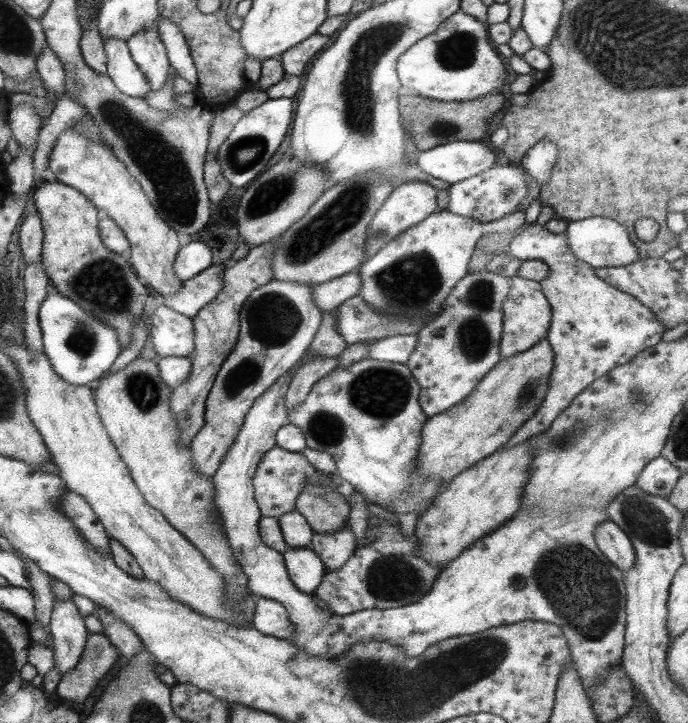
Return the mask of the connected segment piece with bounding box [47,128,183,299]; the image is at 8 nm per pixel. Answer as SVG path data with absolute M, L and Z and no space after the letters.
M68 128L57 137L48 159L47 170L51 172L55 181L80 192L96 209L104 210L107 217L121 229L131 250L131 257L128 261L137 277L162 299L175 295L181 289L181 282L183 282L177 278L173 270L173 260L179 251L179 238L157 216L157 211L151 206L139 183L125 170L123 163L115 158L111 149L102 146L100 142L91 142L78 132L74 132L72 128Z

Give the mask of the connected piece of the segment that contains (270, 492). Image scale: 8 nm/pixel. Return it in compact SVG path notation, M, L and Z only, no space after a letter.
M273 445L261 456L253 471L253 495L259 514L262 517L277 518L280 514L293 511L297 494L301 494L301 489L309 483L314 485L325 483L328 487L335 489L338 492L337 494L341 494L347 502L349 502L352 492L355 491L348 482L345 482L336 474L332 475L332 478L324 478L324 475L316 471L301 453L287 452L280 446Z

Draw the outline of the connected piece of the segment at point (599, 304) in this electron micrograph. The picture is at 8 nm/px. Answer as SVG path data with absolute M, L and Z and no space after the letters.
M529 223L527 228L511 238L506 252L521 262L540 261L547 266L548 273L539 284L551 309L545 339L552 348L554 358L549 387L541 406L500 448L515 446L544 431L593 380L631 361L646 348L655 346L665 331L652 311L636 298L609 286L593 274L587 263L577 261L567 247L565 232L552 234L536 223Z

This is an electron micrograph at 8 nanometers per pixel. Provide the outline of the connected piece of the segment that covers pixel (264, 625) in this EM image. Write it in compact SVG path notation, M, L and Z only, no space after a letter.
M253 597L253 599L251 626L265 636L290 640L294 631L284 606L268 598Z

